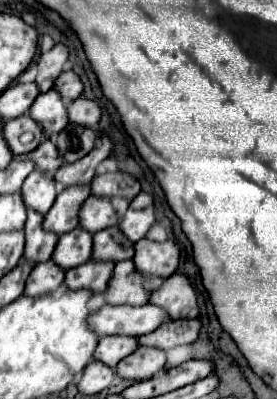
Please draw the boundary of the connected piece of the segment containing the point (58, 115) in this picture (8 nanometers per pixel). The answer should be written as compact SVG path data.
M55 89L41 93L35 99L35 103L29 109L29 115L35 123L41 125L47 139L67 125L67 105L63 103Z

